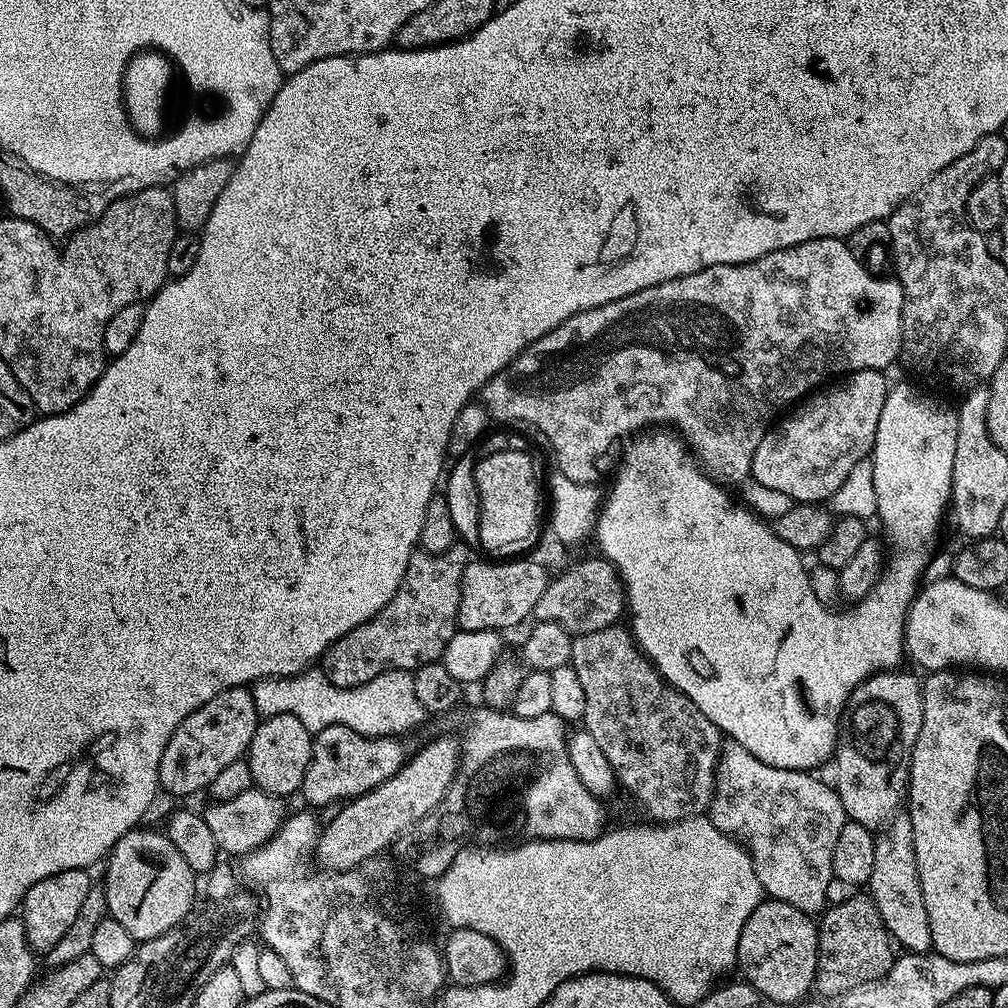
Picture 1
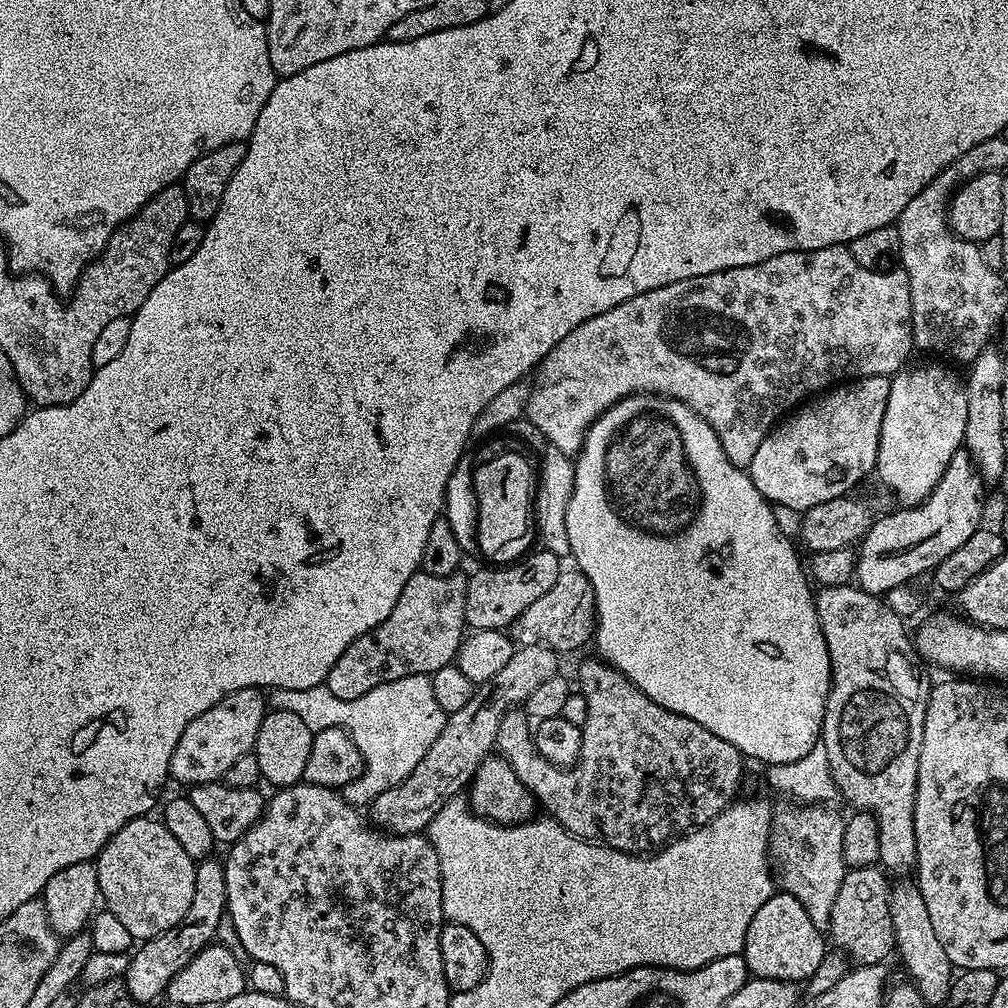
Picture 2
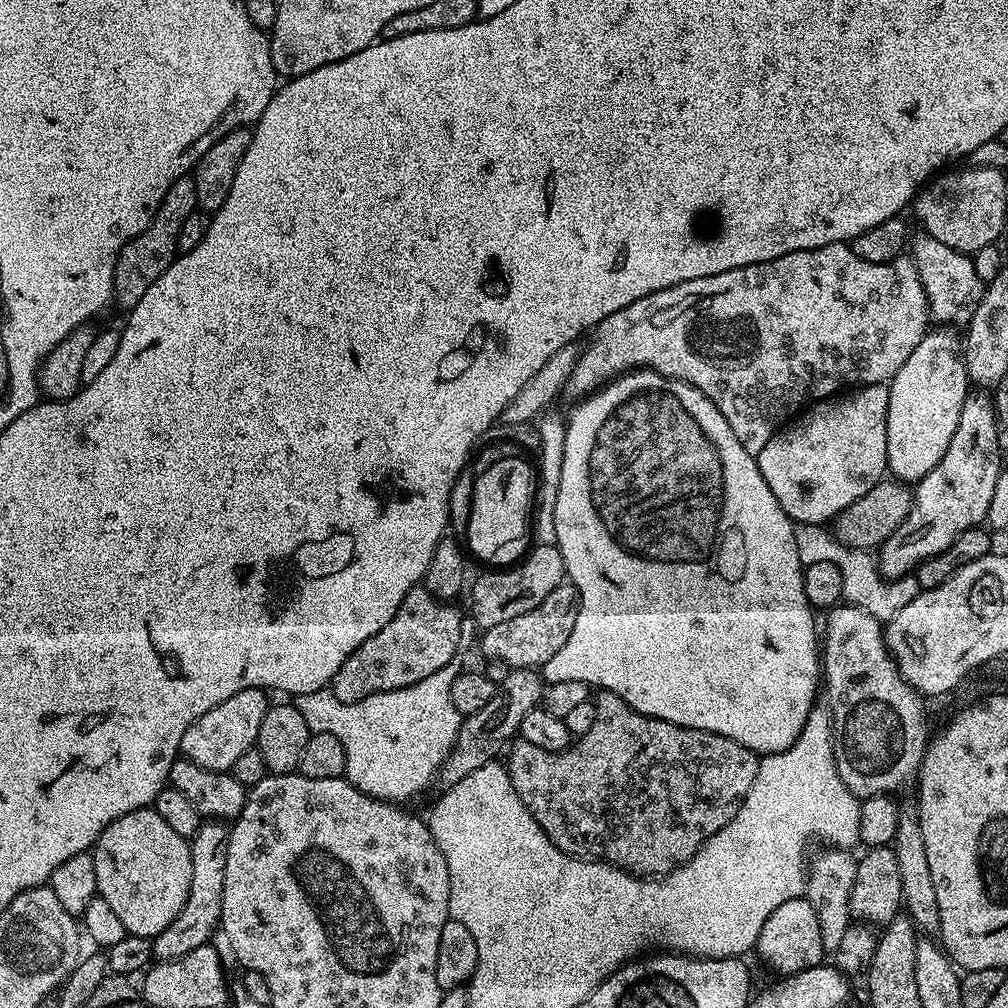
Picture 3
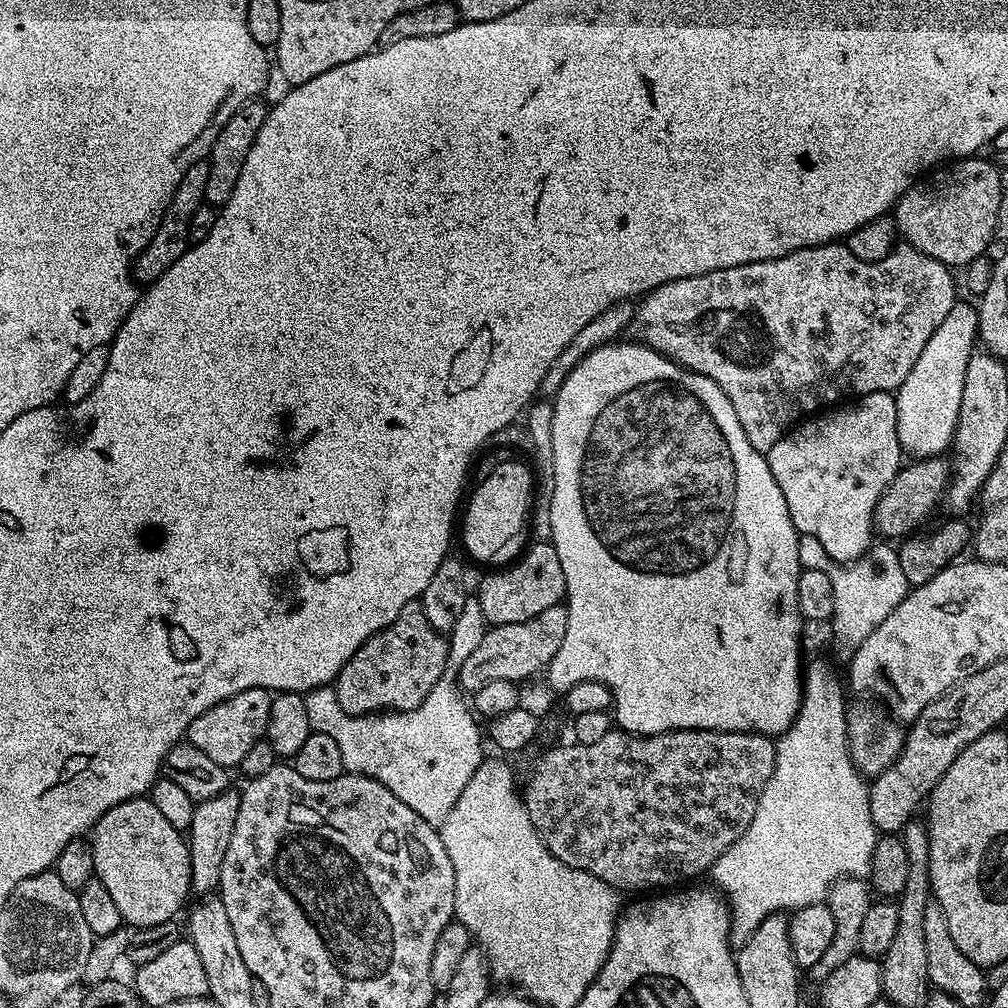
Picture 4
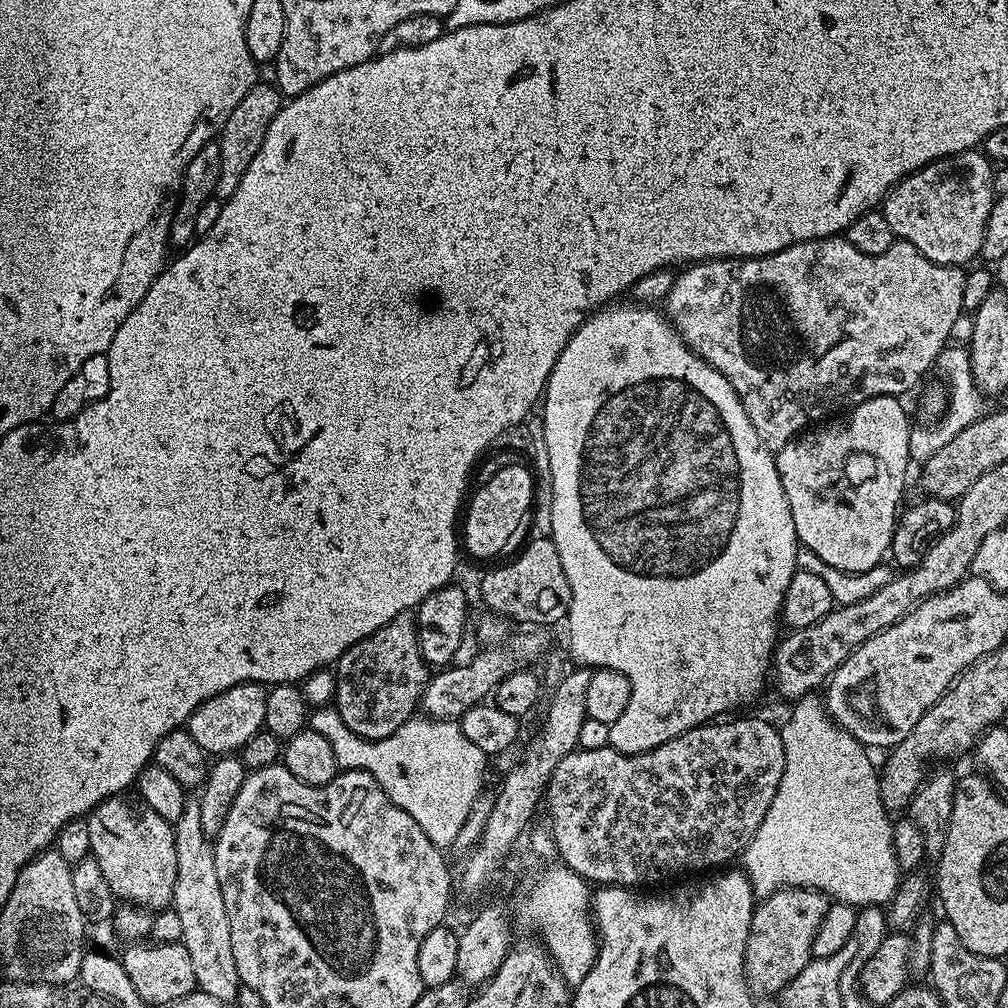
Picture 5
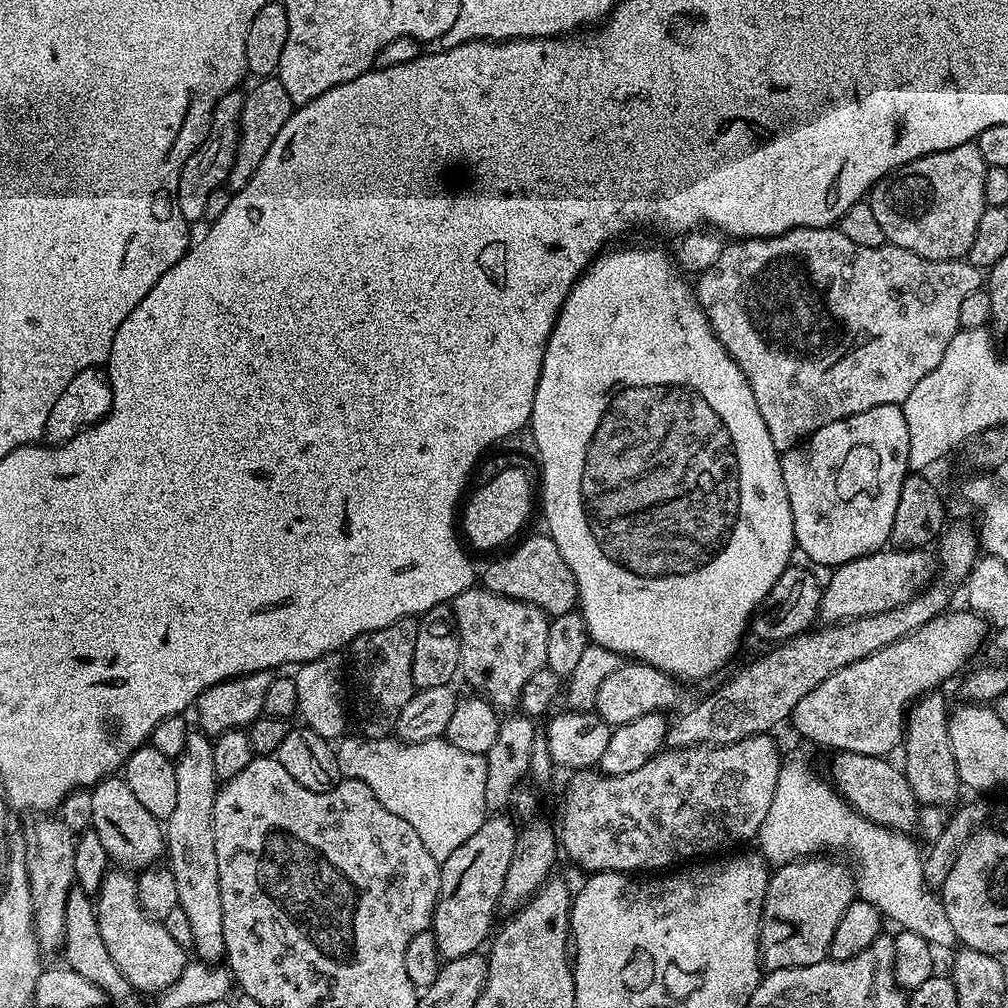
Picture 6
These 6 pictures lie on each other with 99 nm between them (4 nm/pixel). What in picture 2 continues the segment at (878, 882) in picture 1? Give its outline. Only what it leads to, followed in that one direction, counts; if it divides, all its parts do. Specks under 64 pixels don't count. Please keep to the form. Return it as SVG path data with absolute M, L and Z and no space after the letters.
M900 878L891 885L890 922L894 922L895 951L908 967L911 983L922 994L929 1006L943 1005L954 979L954 969L950 958L946 958L946 950L942 950L942 942L934 934L934 926L930 923L930 914L926 910L926 898L922 898L920 887L911 879Z

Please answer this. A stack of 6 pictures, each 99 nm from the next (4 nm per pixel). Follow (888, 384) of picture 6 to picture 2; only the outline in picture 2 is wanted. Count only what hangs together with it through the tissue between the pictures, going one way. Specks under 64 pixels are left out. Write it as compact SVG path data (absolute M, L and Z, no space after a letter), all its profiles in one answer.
M838 244L809 252L787 252L778 254L774 258L766 258L766 262L758 262L754 266L702 274L698 278L686 278L670 286L640 292L636 296L631 296L626 302L582 322L582 326L574 326L574 330L570 330L570 334L566 334L566 338L562 338L562 342L558 342L554 350L550 350L550 354L546 354L535 369L536 385L534 383L531 385L528 394L526 417L542 430L551 447L562 450L567 456L575 457L584 444L584 436L588 433L590 425L619 400L641 394L668 396L672 400L681 400L684 404L688 404L690 410L694 410L702 419L710 422L710 426L722 442L722 450L726 458L730 458L734 466L746 470L750 462L754 462L754 454L758 451L758 446L762 446L762 442L776 427L781 417L791 413L801 402L807 401L821 390L827 390L847 380L861 380L864 376L891 378L909 363L908 355L911 352L914 352L914 345L910 278L906 278L903 268L897 266L887 272L865 270L863 266L858 266L858 262L854 262L854 258L850 258L850 250L846 246Z

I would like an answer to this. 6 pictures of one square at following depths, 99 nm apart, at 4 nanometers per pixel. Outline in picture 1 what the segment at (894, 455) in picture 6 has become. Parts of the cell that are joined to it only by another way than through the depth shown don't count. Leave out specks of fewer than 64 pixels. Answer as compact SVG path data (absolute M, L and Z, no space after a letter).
M883 371L849 372L843 378L813 391L803 403L793 407L779 423L769 428L762 442L758 442L758 450L754 450L751 479L762 486L782 490L782 494L790 494L790 498L797 504L828 502L842 486L850 470L871 453L878 430L878 418L882 414L882 406L890 387L889 381L884 381L884 376Z

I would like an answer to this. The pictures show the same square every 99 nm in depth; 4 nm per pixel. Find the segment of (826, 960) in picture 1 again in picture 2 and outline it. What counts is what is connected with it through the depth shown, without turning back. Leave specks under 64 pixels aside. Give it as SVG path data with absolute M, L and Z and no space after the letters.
M879 867L848 868L842 878L842 886L838 886L838 898L834 898L834 906L830 913L827 931L832 932L831 943L847 955L849 961L857 965L884 964L888 955L893 955L896 947L894 938L894 922L890 922L890 880Z

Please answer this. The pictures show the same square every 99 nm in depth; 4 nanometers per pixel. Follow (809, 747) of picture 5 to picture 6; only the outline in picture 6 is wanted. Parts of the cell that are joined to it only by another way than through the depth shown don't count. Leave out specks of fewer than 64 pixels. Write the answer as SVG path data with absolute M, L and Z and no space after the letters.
M785 759L780 765L778 786L774 786L774 802L770 802L766 822L760 827L758 852L772 866L817 854L845 852L852 859L859 899L870 902L885 921L893 920L897 929L922 934L925 942L937 949L948 948L957 943L954 926L946 918L939 895L923 880L922 856L916 853L915 843L911 835L878 826L853 812L827 779L819 780L812 773L810 765Z

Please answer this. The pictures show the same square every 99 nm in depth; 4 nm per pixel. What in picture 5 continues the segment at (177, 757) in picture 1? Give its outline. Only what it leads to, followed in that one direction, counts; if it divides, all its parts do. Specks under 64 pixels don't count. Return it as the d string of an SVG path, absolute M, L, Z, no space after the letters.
M262 684L230 686L230 690L222 690L222 694L214 694L214 698L202 702L202 706L198 706L198 710L194 710L194 714L190 714L186 730L190 734L190 738L194 738L194 742L198 742L198 746L202 746L202 750L213 757L219 758L239 753L240 748L246 746L246 742L250 742L250 738L254 738L254 734L258 734L264 728L267 697L268 688Z

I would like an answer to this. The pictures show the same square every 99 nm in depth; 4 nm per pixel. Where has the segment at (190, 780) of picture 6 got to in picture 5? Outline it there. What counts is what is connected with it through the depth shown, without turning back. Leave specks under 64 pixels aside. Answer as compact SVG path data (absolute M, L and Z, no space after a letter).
M190 802L182 810L182 818L172 829L174 834L174 850L178 853L178 878L174 886L171 907L182 922L182 938L180 943L190 950L190 962L194 966L194 978L197 989L219 1002L228 1005L233 1003L236 991L241 991L242 985L238 978L238 965L234 963L234 946L230 946L230 918L226 918L226 902L222 902L222 890L218 886L218 870L214 870L213 841L202 830L202 810L199 803Z

